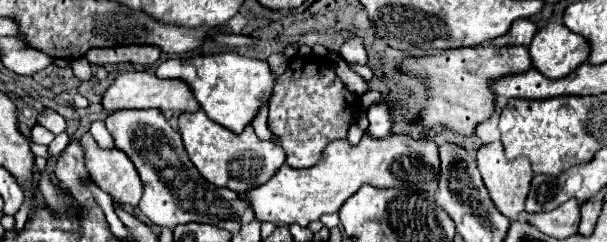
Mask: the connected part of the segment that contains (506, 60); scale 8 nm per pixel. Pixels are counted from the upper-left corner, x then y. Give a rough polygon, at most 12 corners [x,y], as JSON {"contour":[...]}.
{"contour":[[525,46],[409,58],[429,86],[421,124],[471,134],[495,110],[489,80],[531,68]]}

